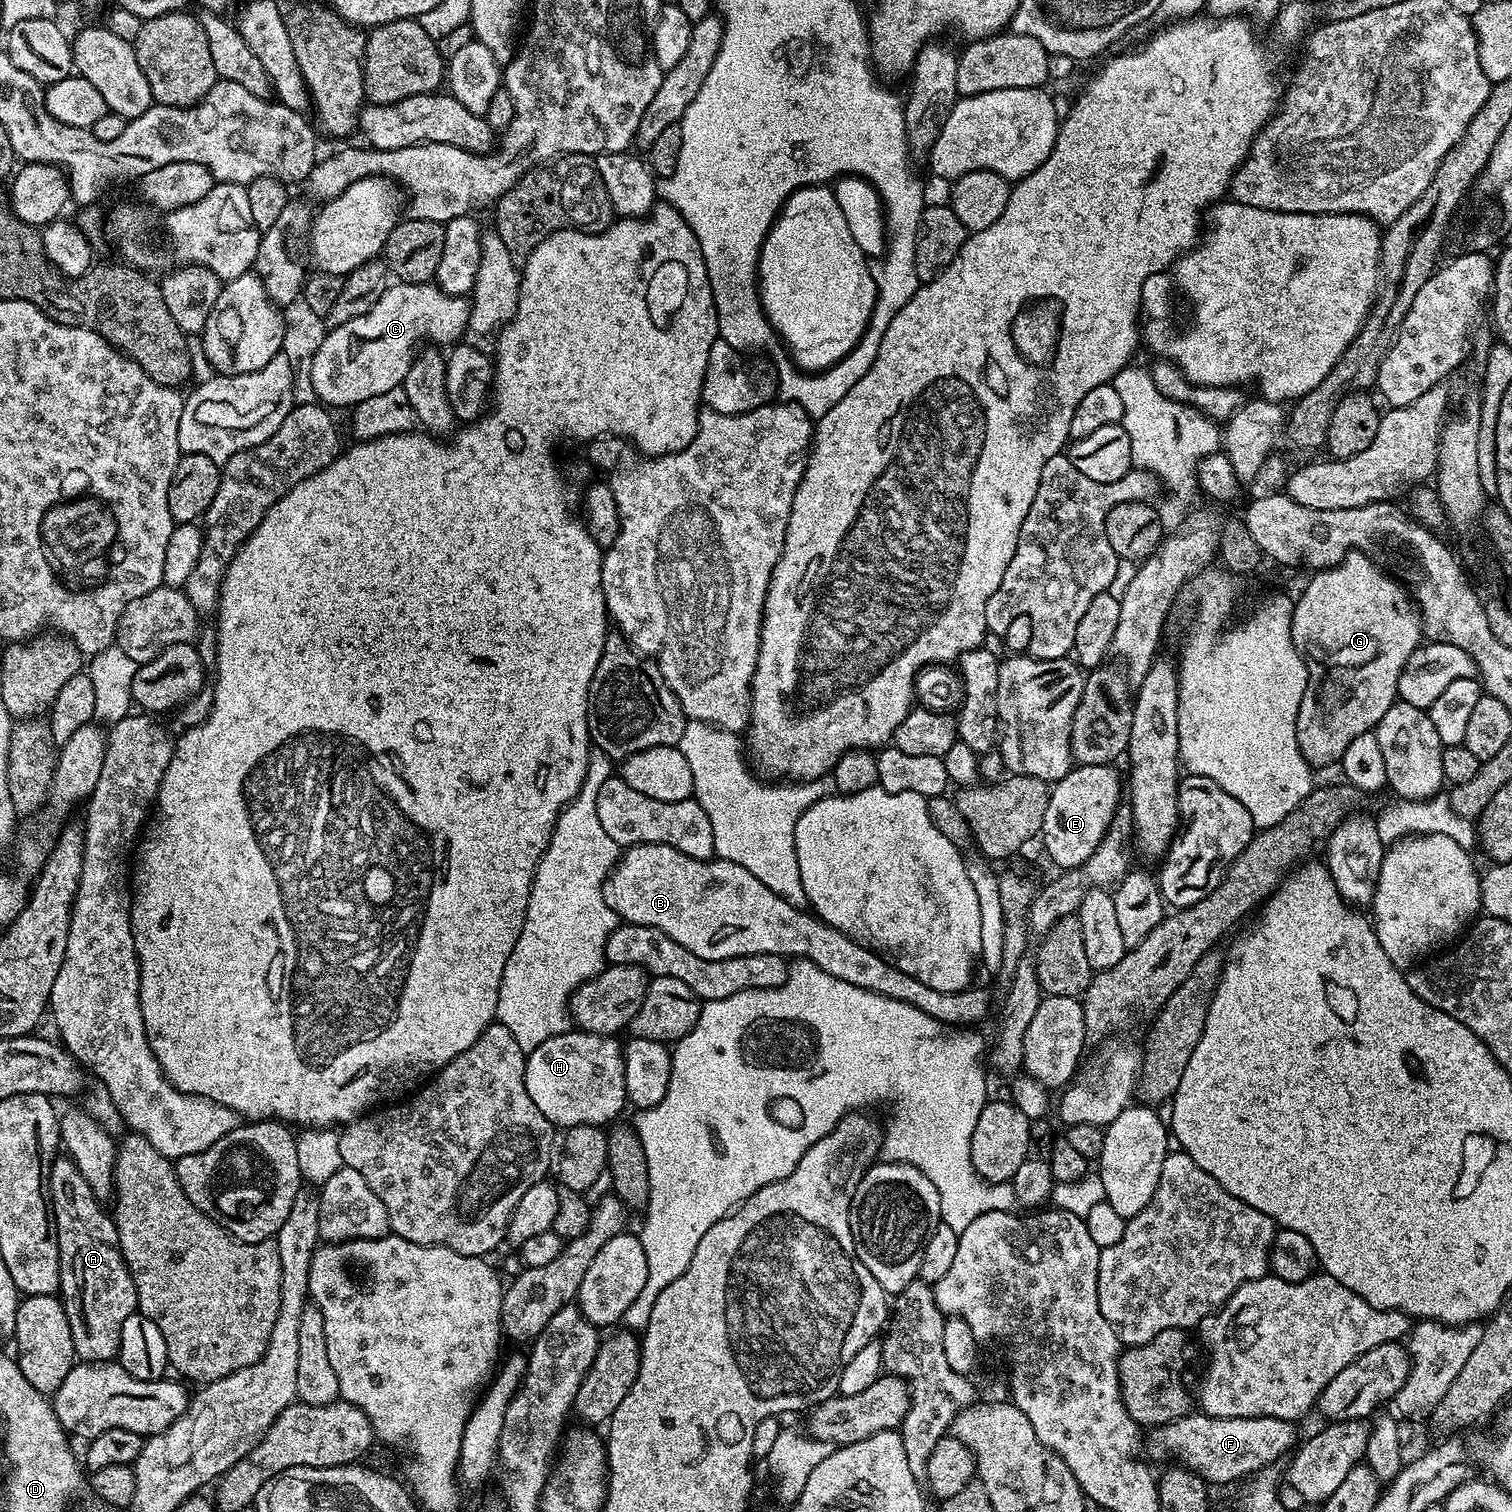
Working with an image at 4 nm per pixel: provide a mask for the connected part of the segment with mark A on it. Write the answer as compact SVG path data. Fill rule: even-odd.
M60 1154L60 1157L53 1162L52 1165L47 1165L46 1168L46 1199L50 1205L50 1224L54 1229L56 1245L60 1251L60 1290L59 1295L67 1298L72 1296L72 1300L76 1305L70 1308L70 1330L73 1332L74 1350L77 1357L84 1362L112 1362L117 1359L120 1350L120 1335L122 1334L122 1322L126 1318L130 1318L137 1311L136 1307L136 1287L134 1280L126 1266L122 1254L120 1253L120 1243L118 1242L118 1230L116 1229L116 1221L106 1211L105 1205L97 1198L90 1186L86 1186L86 1178L82 1178L82 1174L78 1174L78 1166L74 1166L74 1162L69 1160L67 1155Z

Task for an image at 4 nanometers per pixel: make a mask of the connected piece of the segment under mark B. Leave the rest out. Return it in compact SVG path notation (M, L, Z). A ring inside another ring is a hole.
M634 844L621 851L620 859L612 865L603 890L608 905L615 910L623 923L662 930L662 934L674 938L678 946L686 946L686 950L690 950L690 954L698 954L698 958L725 960L750 954L778 954L785 958L809 960L826 970L826 974L842 978L842 982L862 986L864 990L877 992L898 1002L906 1002L910 1006L918 1006L918 1010L930 1014L945 1026L976 1026L972 1024L982 1023L988 1016L988 1007L992 1004L991 994L984 988L976 988L977 986L966 987L960 992L930 990L930 986L898 970L891 960L869 945L859 940L851 940L845 932L834 930L811 911L800 912L804 910L774 894L774 890L754 878L754 874L750 874L746 866L733 860L699 860L690 858L690 854L682 854L682 850L674 850L674 846Z

